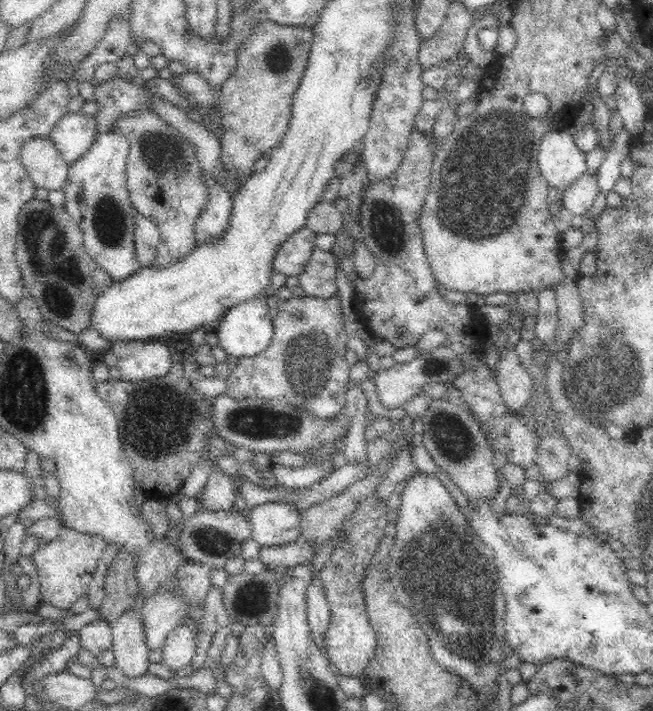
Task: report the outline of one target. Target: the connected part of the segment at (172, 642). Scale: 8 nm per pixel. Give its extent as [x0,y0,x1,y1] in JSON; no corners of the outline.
[162,622,197,674]

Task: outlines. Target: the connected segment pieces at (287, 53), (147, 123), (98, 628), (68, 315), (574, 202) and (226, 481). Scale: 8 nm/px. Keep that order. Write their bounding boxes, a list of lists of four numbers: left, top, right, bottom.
[[216,20,313,177],[116,112,211,270],[78,620,111,661],[15,199,113,334],[562,174,601,218],[198,466,238,512]]

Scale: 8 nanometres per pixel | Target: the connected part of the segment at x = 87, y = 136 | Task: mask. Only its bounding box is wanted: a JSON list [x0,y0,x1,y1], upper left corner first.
[48,112,97,165]

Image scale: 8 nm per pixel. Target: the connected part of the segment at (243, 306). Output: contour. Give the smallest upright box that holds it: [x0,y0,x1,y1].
[215,296,274,358]

